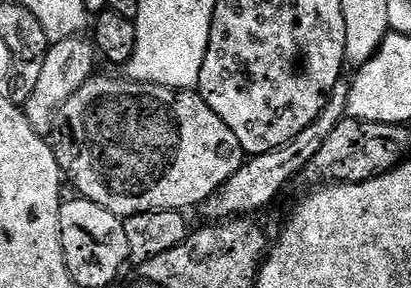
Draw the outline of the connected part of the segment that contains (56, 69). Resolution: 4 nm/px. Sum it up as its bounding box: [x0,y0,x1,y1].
[24,35,96,135]

